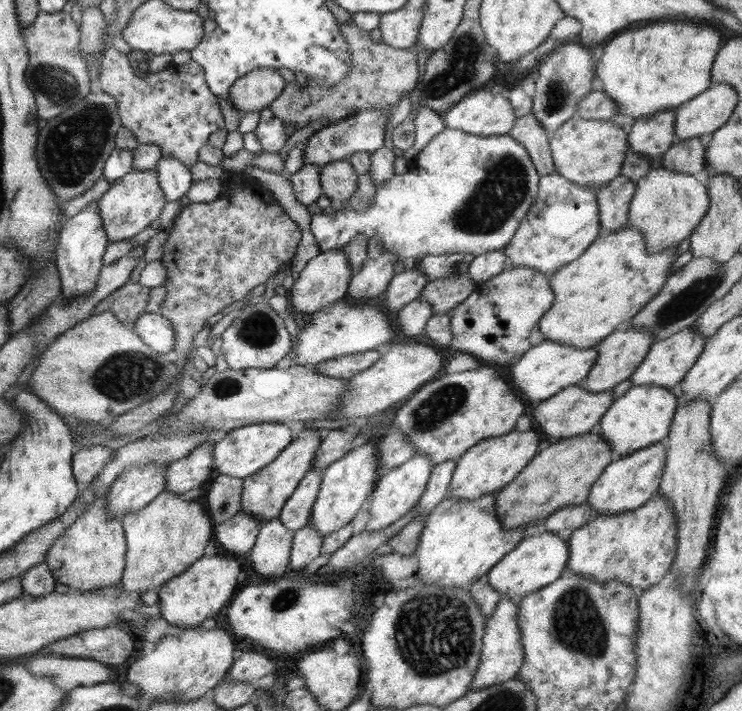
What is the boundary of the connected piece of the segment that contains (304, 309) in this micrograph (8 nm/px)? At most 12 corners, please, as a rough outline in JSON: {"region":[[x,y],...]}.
{"region":[[342,248],[299,272],[289,308],[308,316],[345,298],[353,273]]}

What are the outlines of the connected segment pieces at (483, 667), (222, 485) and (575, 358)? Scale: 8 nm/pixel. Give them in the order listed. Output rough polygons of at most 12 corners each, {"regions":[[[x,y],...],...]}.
{"regions":[[[502,597],[486,619],[471,690],[519,674],[518,609]],[[220,474],[206,500],[214,526],[241,510],[244,478]],[[551,340],[510,368],[520,396],[546,400],[581,384],[596,347]]]}

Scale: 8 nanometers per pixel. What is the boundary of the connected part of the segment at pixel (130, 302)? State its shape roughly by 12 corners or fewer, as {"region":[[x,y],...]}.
{"region":[[129,281],[90,314],[112,312],[132,329],[146,314],[151,288]]}

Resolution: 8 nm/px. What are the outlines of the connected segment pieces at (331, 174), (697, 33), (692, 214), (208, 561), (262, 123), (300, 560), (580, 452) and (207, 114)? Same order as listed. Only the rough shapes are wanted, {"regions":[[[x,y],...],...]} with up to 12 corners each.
{"regions":[[[347,160],[321,168],[321,189],[344,204],[360,176]],[[652,21],[606,43],[619,114],[675,110],[712,85],[713,24]],[[656,168],[636,182],[628,225],[645,250],[679,246],[709,209],[701,176]],[[204,555],[158,592],[161,617],[197,628],[238,591],[238,556]],[[270,108],[259,112],[254,134],[264,152],[278,152],[288,136]],[[312,525],[292,538],[289,569],[308,567],[322,540]],[[597,431],[550,444],[502,487],[503,528],[587,502],[620,459]],[[110,45],[96,88],[121,126],[191,169],[224,129],[200,64],[135,72]]]}

